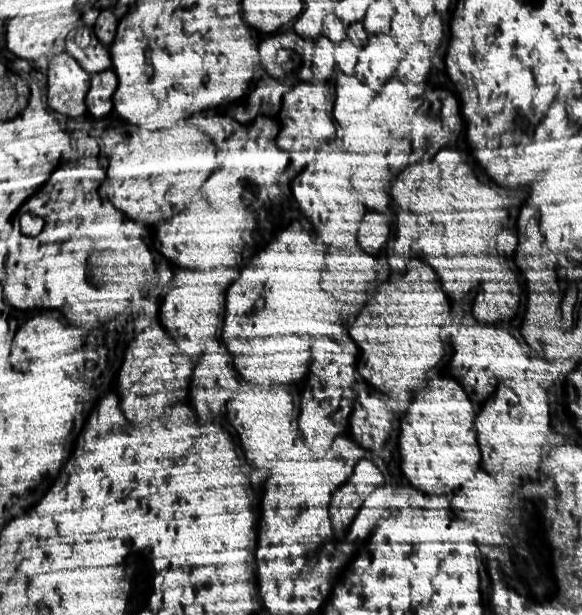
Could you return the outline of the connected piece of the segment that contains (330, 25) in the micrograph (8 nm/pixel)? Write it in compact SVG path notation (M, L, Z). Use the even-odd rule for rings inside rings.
M333 16L331 20L327 20L325 22L325 32L327 32L327 36L335 42L335 44L341 44L343 40L345 40L345 28L343 28L343 22L337 18L337 16Z

